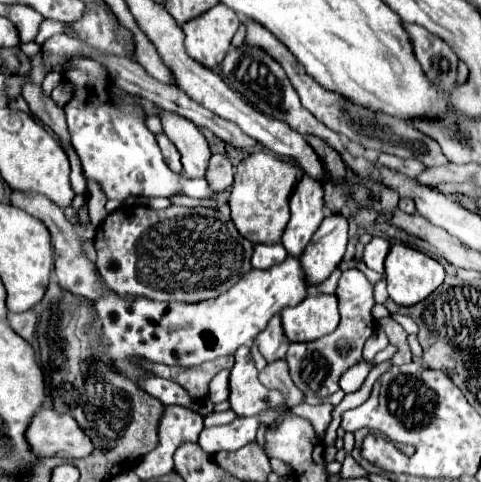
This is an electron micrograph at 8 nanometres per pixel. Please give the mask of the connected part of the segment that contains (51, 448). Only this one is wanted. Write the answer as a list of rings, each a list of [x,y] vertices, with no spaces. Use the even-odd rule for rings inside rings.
[[[43,407],[34,414],[26,430],[26,442],[34,456],[84,458],[92,450],[88,436],[70,414]]]

